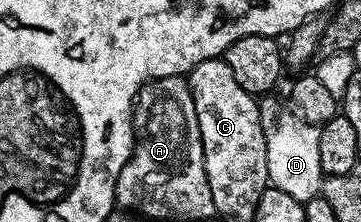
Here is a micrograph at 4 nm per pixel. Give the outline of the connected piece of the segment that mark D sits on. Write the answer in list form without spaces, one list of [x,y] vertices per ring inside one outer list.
[[[265,95],[259,101],[259,119],[263,127],[263,139],[267,143],[267,171],[269,185],[279,191],[287,191],[291,199],[310,201],[323,189],[323,174],[319,159],[319,129],[296,112],[292,104],[283,102],[277,95]]]

